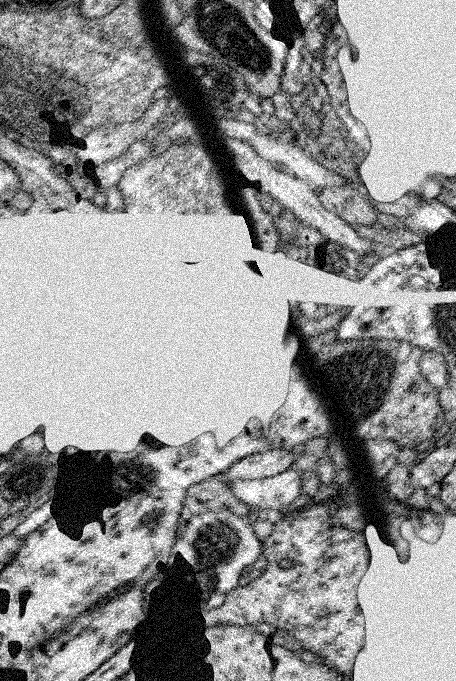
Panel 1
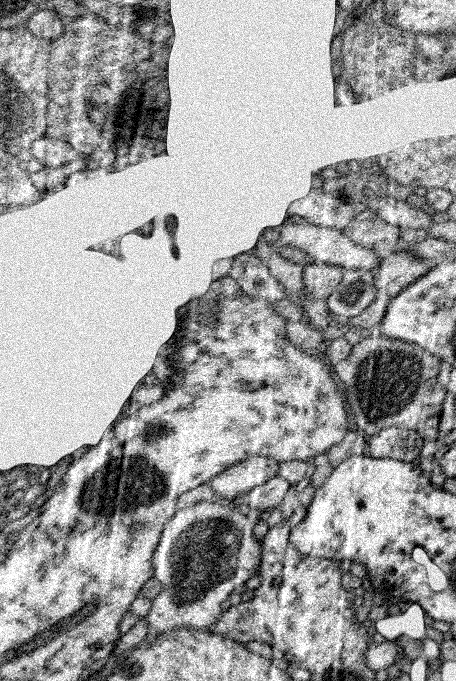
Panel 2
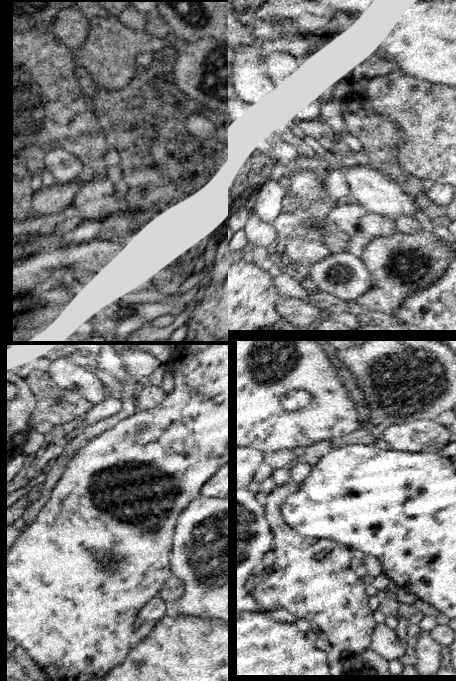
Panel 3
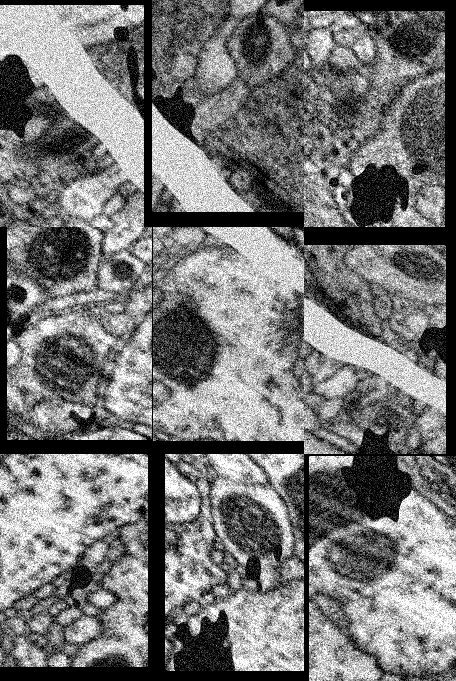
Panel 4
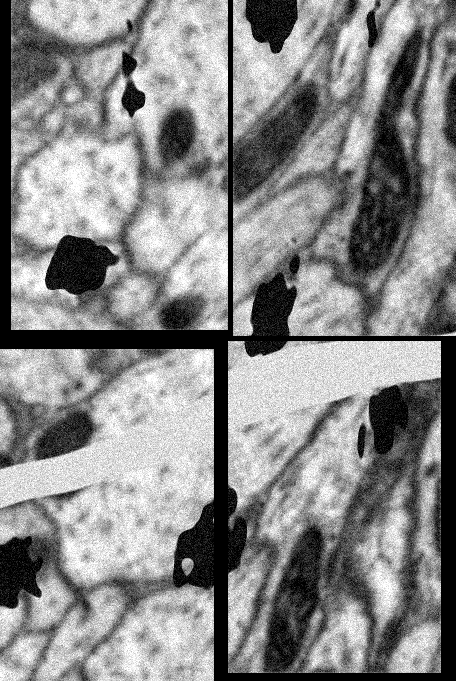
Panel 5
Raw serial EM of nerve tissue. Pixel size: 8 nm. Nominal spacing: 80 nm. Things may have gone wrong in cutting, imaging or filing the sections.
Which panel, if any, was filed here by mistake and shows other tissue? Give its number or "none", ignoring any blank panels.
5

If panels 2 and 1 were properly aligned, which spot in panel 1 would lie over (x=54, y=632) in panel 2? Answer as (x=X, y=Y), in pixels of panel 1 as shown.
(x=60, y=631)

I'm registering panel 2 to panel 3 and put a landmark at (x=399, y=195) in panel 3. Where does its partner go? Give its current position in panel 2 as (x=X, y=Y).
(x=392, y=201)

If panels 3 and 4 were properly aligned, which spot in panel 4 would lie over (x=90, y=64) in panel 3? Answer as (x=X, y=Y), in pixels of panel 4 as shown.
(x=354, y=88)

